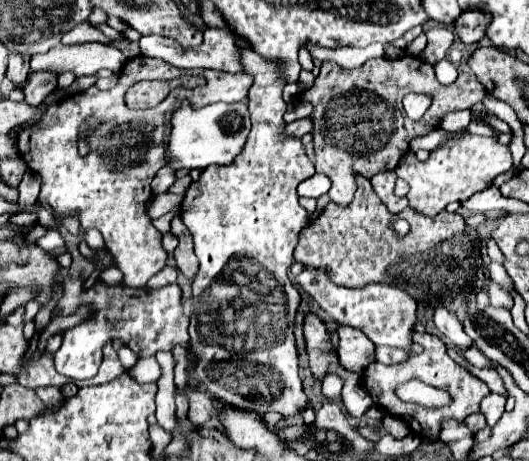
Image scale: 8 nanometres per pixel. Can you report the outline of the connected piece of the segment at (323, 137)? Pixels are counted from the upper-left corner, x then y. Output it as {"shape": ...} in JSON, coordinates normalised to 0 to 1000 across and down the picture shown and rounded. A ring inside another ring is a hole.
{"shape":[[[766,119],[747,132],[698,128],[679,150],[652,150],[637,137],[611,132],[595,189],[577,197],[569,184],[569,210],[595,228],[588,249],[595,371],[614,375],[629,393],[622,410],[626,436],[656,445],[671,419],[671,380],[701,388],[720,371],[743,371],[754,358],[754,345],[773,328],[773,306],[781,297],[826,280],[849,241],[894,232],[917,210],[917,189],[902,176],[883,132],[868,137],[864,176],[841,189],[826,176],[815,141],[792,124]],[[777,197],[819,210],[815,232],[792,262],[773,262],[758,228],[762,206]]]}

